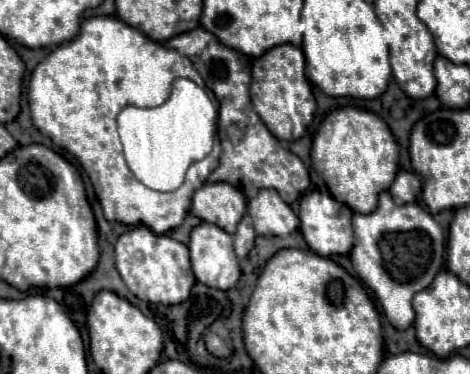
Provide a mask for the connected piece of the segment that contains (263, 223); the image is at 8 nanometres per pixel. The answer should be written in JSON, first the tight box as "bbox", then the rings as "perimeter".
{"bbox":[248,192,298,236],"perimeter":[[[258,192],[256,198],[248,202],[248,214],[252,218],[252,226],[258,236],[288,236],[294,230],[298,230],[298,216],[292,212],[292,208],[278,196],[278,192]]]}

